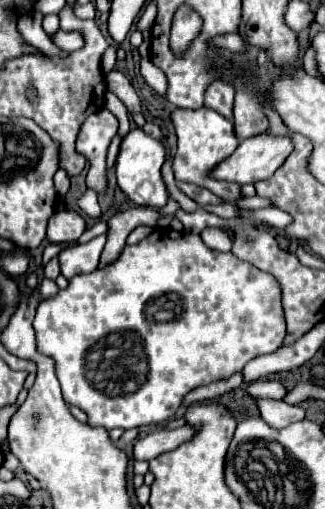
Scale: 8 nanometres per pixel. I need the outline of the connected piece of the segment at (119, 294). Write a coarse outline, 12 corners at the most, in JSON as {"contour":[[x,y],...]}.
{"contour":[[155,229],[37,307],[91,427],[281,347],[281,287]]}

